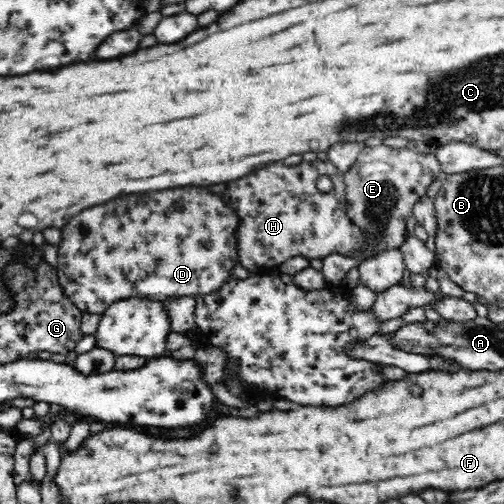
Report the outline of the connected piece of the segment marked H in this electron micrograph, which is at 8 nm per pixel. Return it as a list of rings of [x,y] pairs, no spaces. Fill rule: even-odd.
[[[302,161],[298,166],[264,166],[254,170],[252,174],[234,180],[227,184],[227,190],[222,195],[226,202],[233,207],[239,218],[237,230],[237,249],[239,264],[250,270],[253,274],[268,272],[278,269],[283,262],[303,256],[304,258],[321,259],[328,254],[338,253],[350,257],[352,252],[358,248],[364,248],[366,235],[358,231],[358,227],[352,225],[352,221],[346,214],[346,193],[344,184],[344,173],[341,173],[332,162],[315,161],[308,163]],[[318,176],[330,176],[333,188],[330,192],[322,193],[316,189],[316,178]]]

